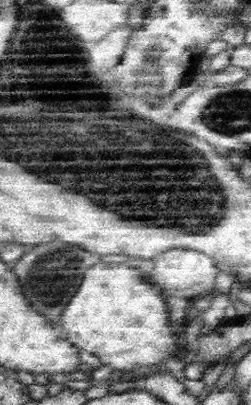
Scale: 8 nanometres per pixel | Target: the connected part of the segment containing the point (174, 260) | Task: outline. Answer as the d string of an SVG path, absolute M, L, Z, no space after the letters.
M176 247L156 254L154 261L153 282L174 296L193 299L215 291L218 268L207 253Z

